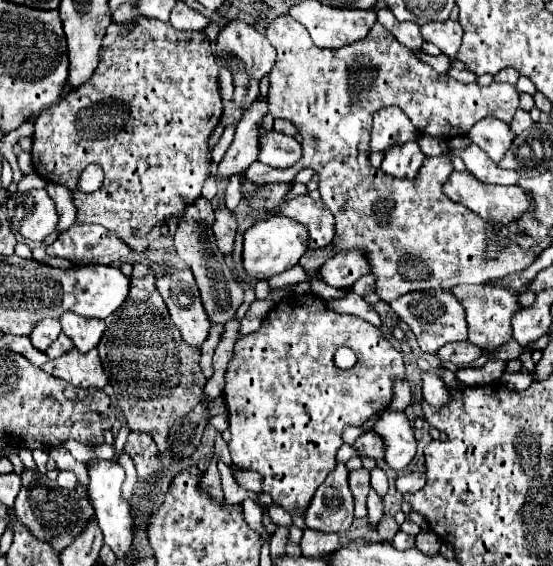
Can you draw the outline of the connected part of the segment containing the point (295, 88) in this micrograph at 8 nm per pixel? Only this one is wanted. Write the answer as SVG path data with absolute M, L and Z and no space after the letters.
M292 16L276 18L266 32L270 44L276 48L276 66L270 72L268 108L276 118L292 120L302 132L302 158L300 168L312 168L320 176L322 202L330 208L336 218L336 238L332 242L334 252L362 250L370 264L370 274L376 278L376 294L382 302L392 302L394 298L424 290L424 288L454 288L462 282L488 282L502 278L506 274L518 272L530 266L536 256L524 252L520 246L506 242L502 254L496 260L486 260L486 238L492 234L488 222L482 222L466 206L460 206L442 194L442 184L452 174L452 164L447 155L426 157L416 180L400 180L386 176L382 170L370 166L370 128L372 114L384 106L398 106L412 120L418 132L432 138L448 140L454 136L466 136L468 130L482 118L492 116L506 124L512 122L518 110L518 92L512 84L496 84L480 88L474 84L462 84L454 78L438 74L432 66L416 60L406 46L402 46L394 36L376 24L370 34L360 40L360 46L348 46L340 50L324 50L310 42L306 28Z

